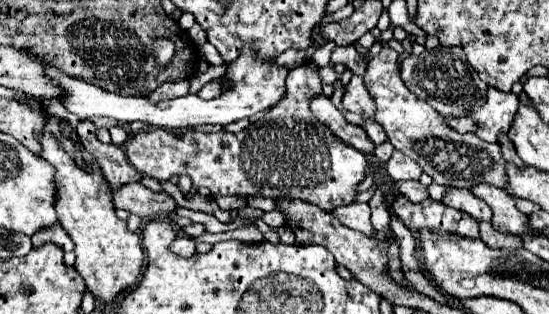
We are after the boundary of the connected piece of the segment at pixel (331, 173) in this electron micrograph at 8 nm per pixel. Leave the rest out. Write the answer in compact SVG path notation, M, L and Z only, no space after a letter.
M315 61L291 69L287 77L287 99L267 111L265 117L241 133L193 133L191 129L145 129L129 137L125 153L129 163L145 177L167 181L173 175L189 175L197 191L211 195L261 195L291 197L313 203L331 213L341 205L355 203L357 185L365 179L367 157L347 147L309 109L323 81Z

